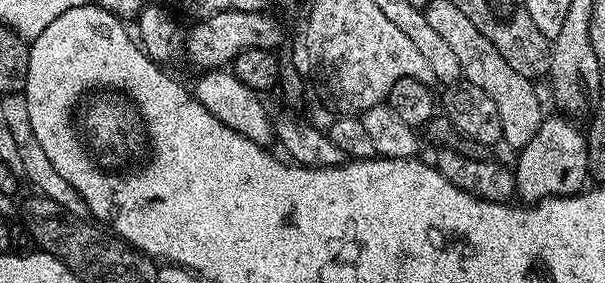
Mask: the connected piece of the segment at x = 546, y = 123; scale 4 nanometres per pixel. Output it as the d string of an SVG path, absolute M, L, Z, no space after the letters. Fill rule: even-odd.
M542 118L535 137L531 137L531 141L527 141L527 145L516 152L516 194L525 198L522 200L576 195L586 186L589 179L589 141L586 132L582 128L580 131L572 118L560 118Z

